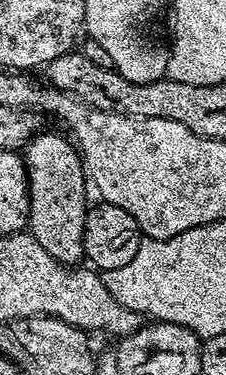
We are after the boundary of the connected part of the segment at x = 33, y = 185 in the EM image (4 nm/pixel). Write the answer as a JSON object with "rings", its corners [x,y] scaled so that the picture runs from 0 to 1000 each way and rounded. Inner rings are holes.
{"rings":[[[177,355],[111,392],[111,443],[128,501],[128,621],[252,696],[332,707],[372,688],[367,624],[385,541],[389,469],[367,419],[292,357]]]}

